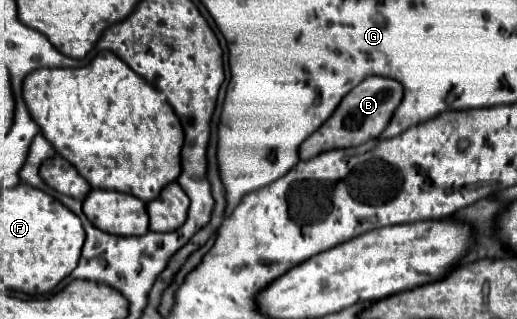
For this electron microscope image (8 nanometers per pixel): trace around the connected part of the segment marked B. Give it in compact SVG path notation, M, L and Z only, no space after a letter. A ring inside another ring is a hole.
M366 77L360 85L356 85L336 107L332 117L300 145L300 159L310 159L322 151L328 149L340 149L340 147L354 147L362 145L374 137L380 137L380 133L390 123L396 107L402 101L402 85L396 79L390 77Z

